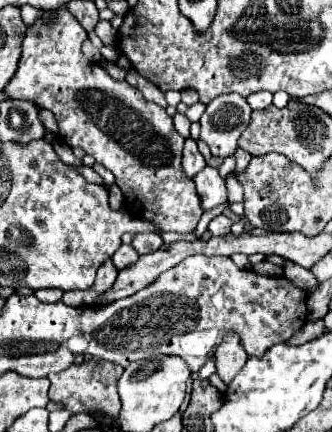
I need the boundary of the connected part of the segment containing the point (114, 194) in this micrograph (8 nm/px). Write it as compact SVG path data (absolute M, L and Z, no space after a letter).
M114 183L109 186L109 205L113 210L122 210L124 208L125 197L118 186Z

